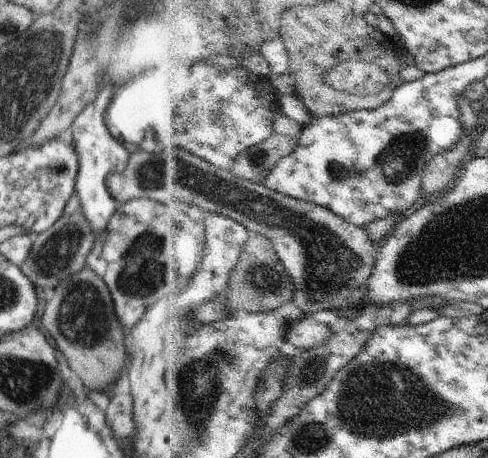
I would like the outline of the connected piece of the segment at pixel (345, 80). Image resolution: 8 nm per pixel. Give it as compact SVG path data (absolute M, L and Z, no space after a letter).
M343 62L327 74L327 84L355 95L375 95L389 88L391 74L377 63Z

